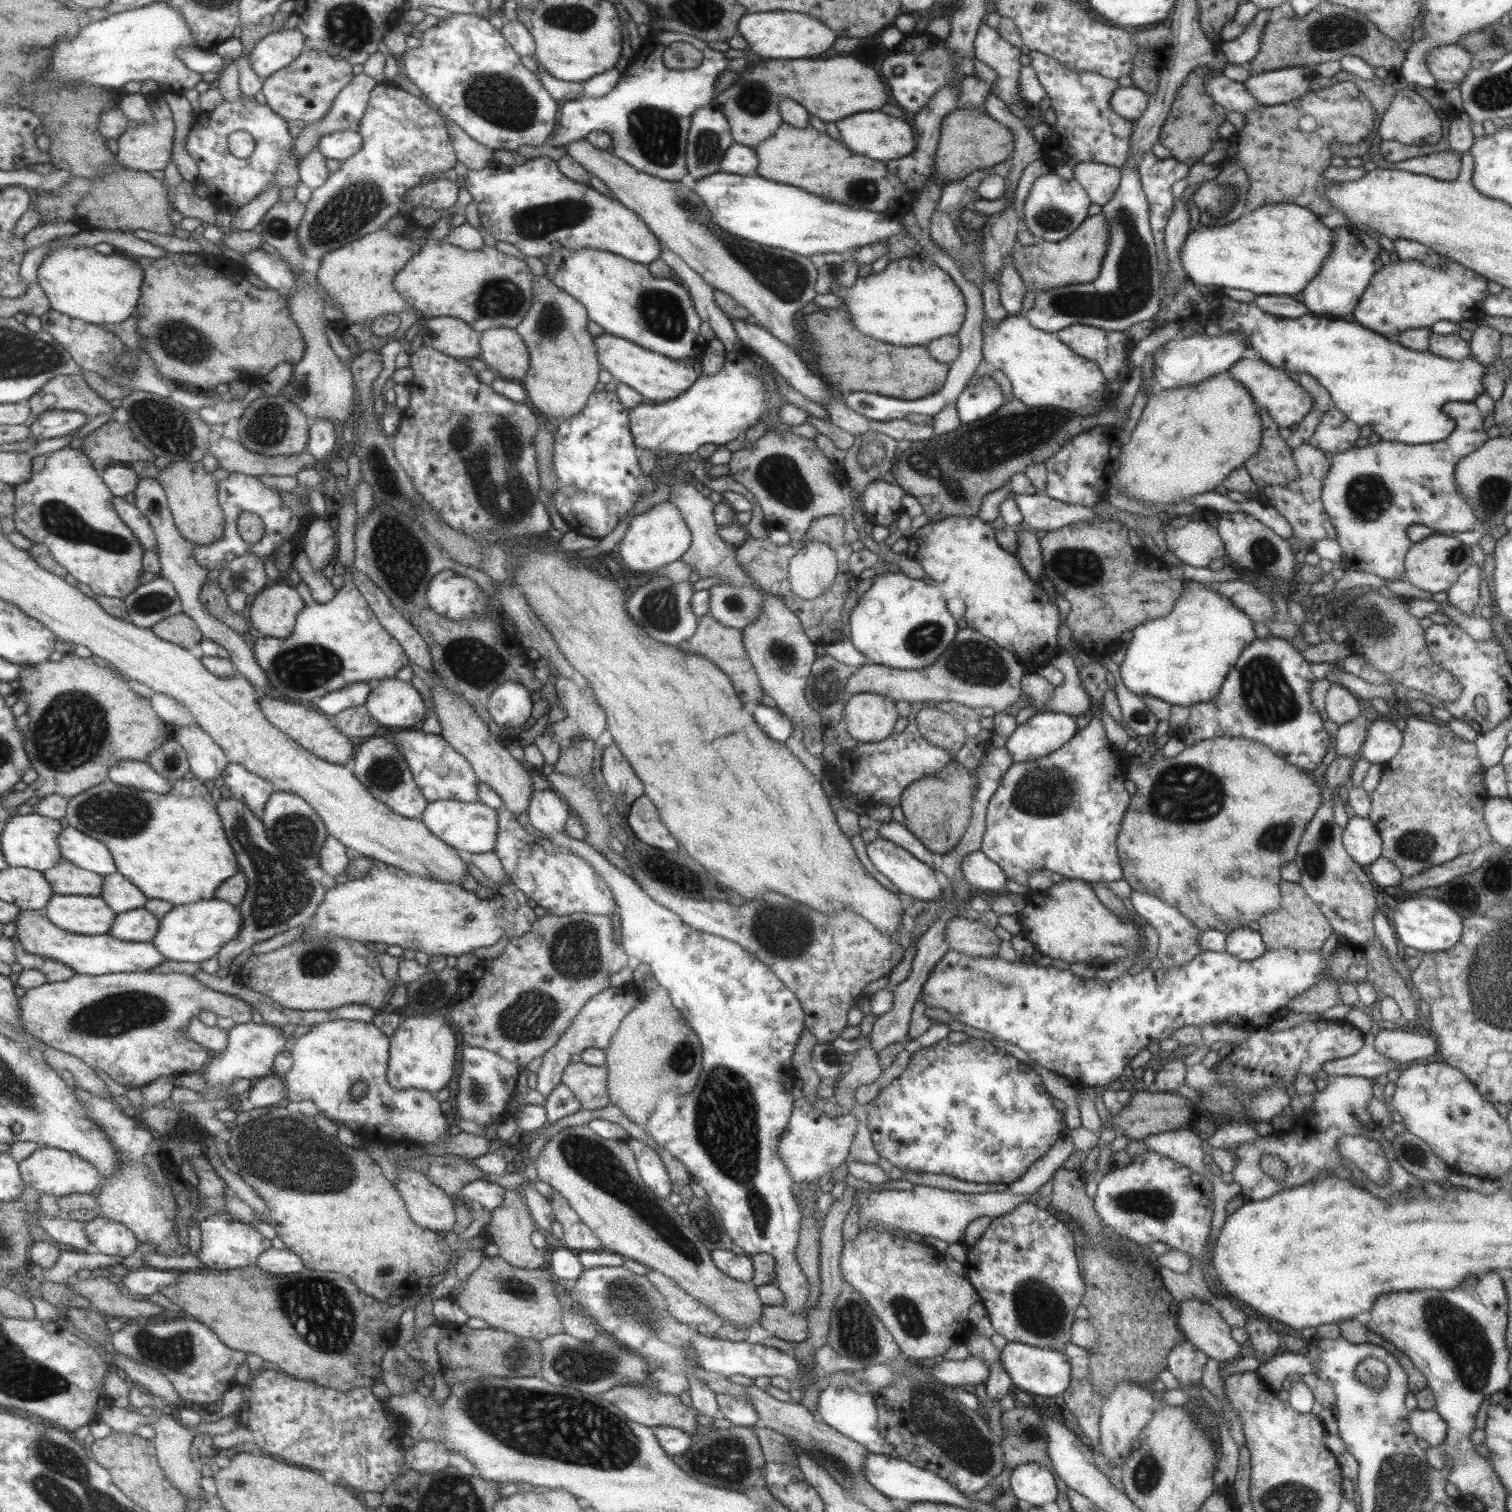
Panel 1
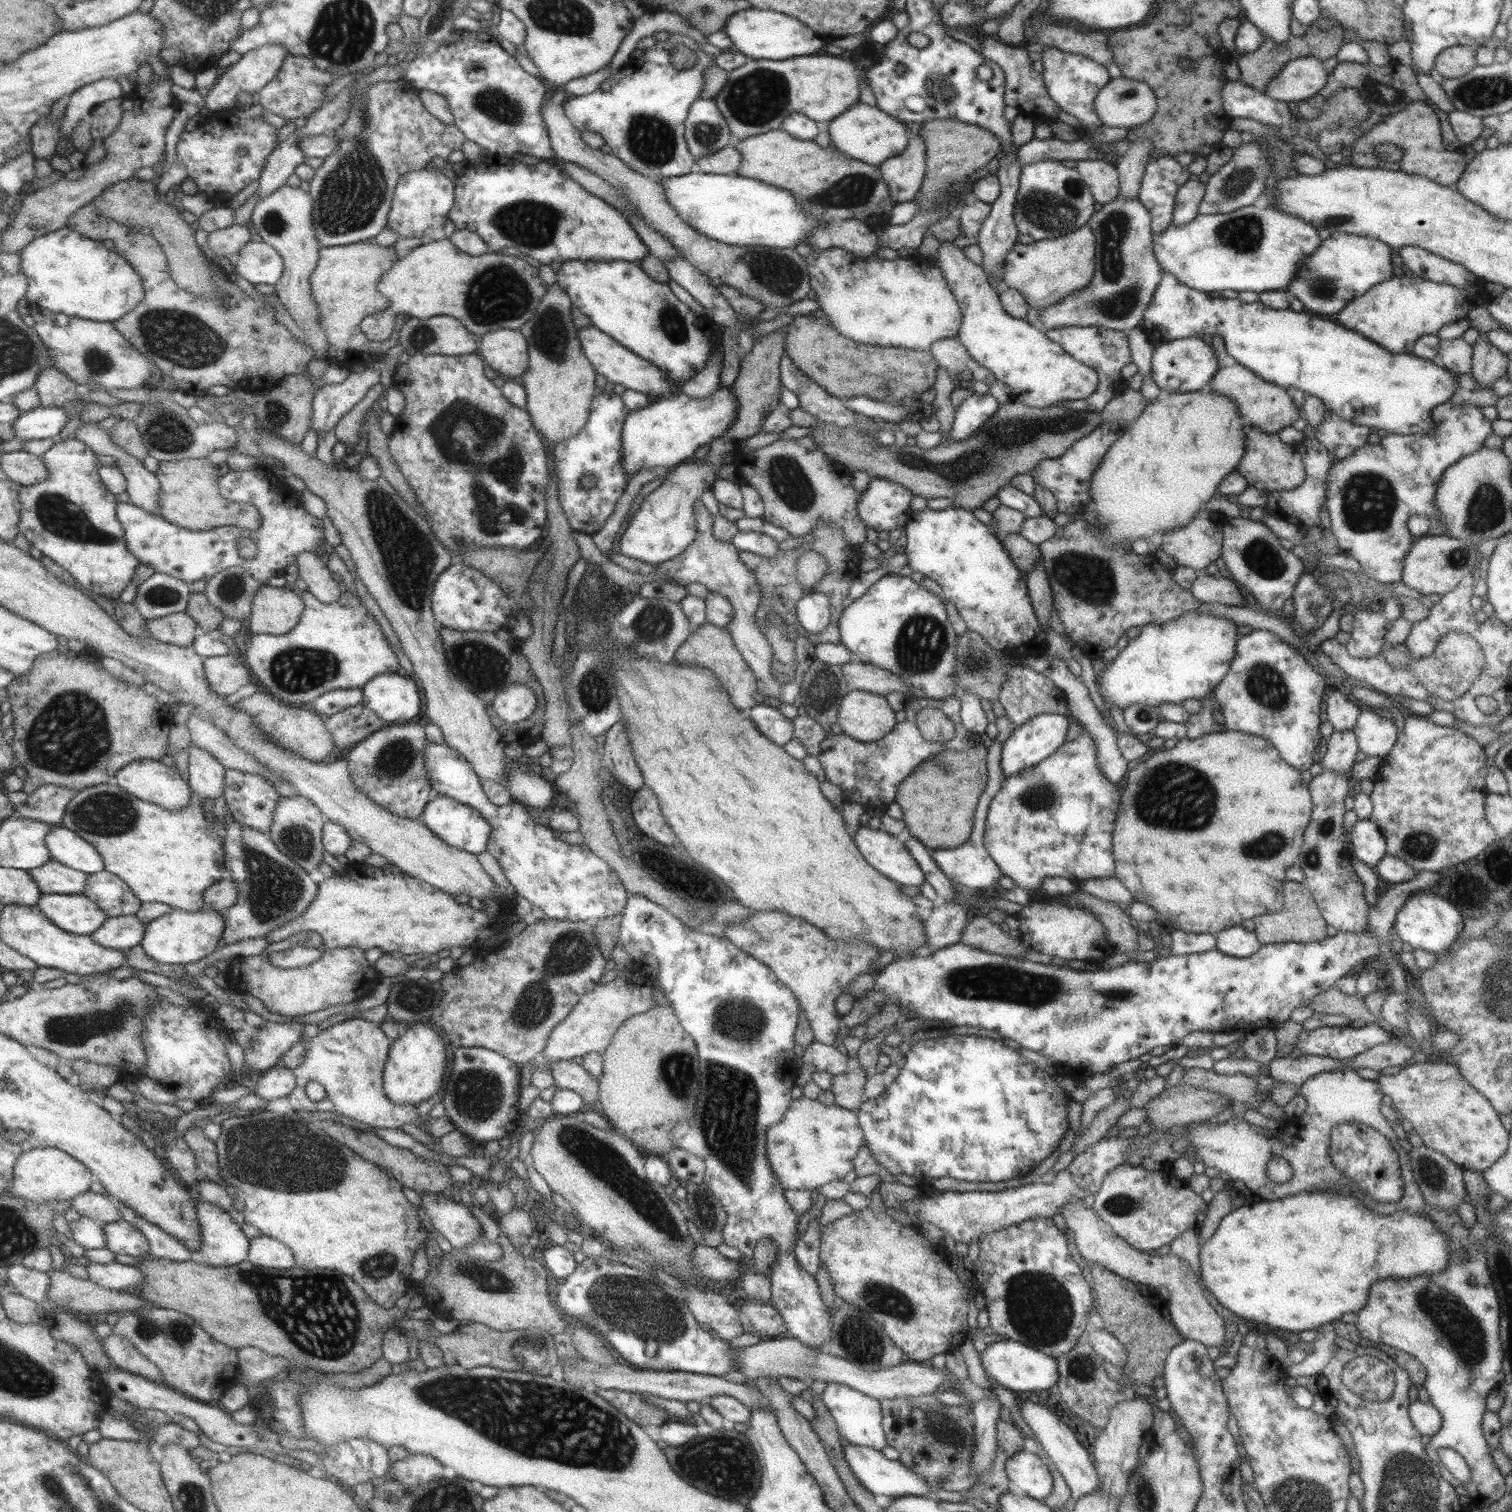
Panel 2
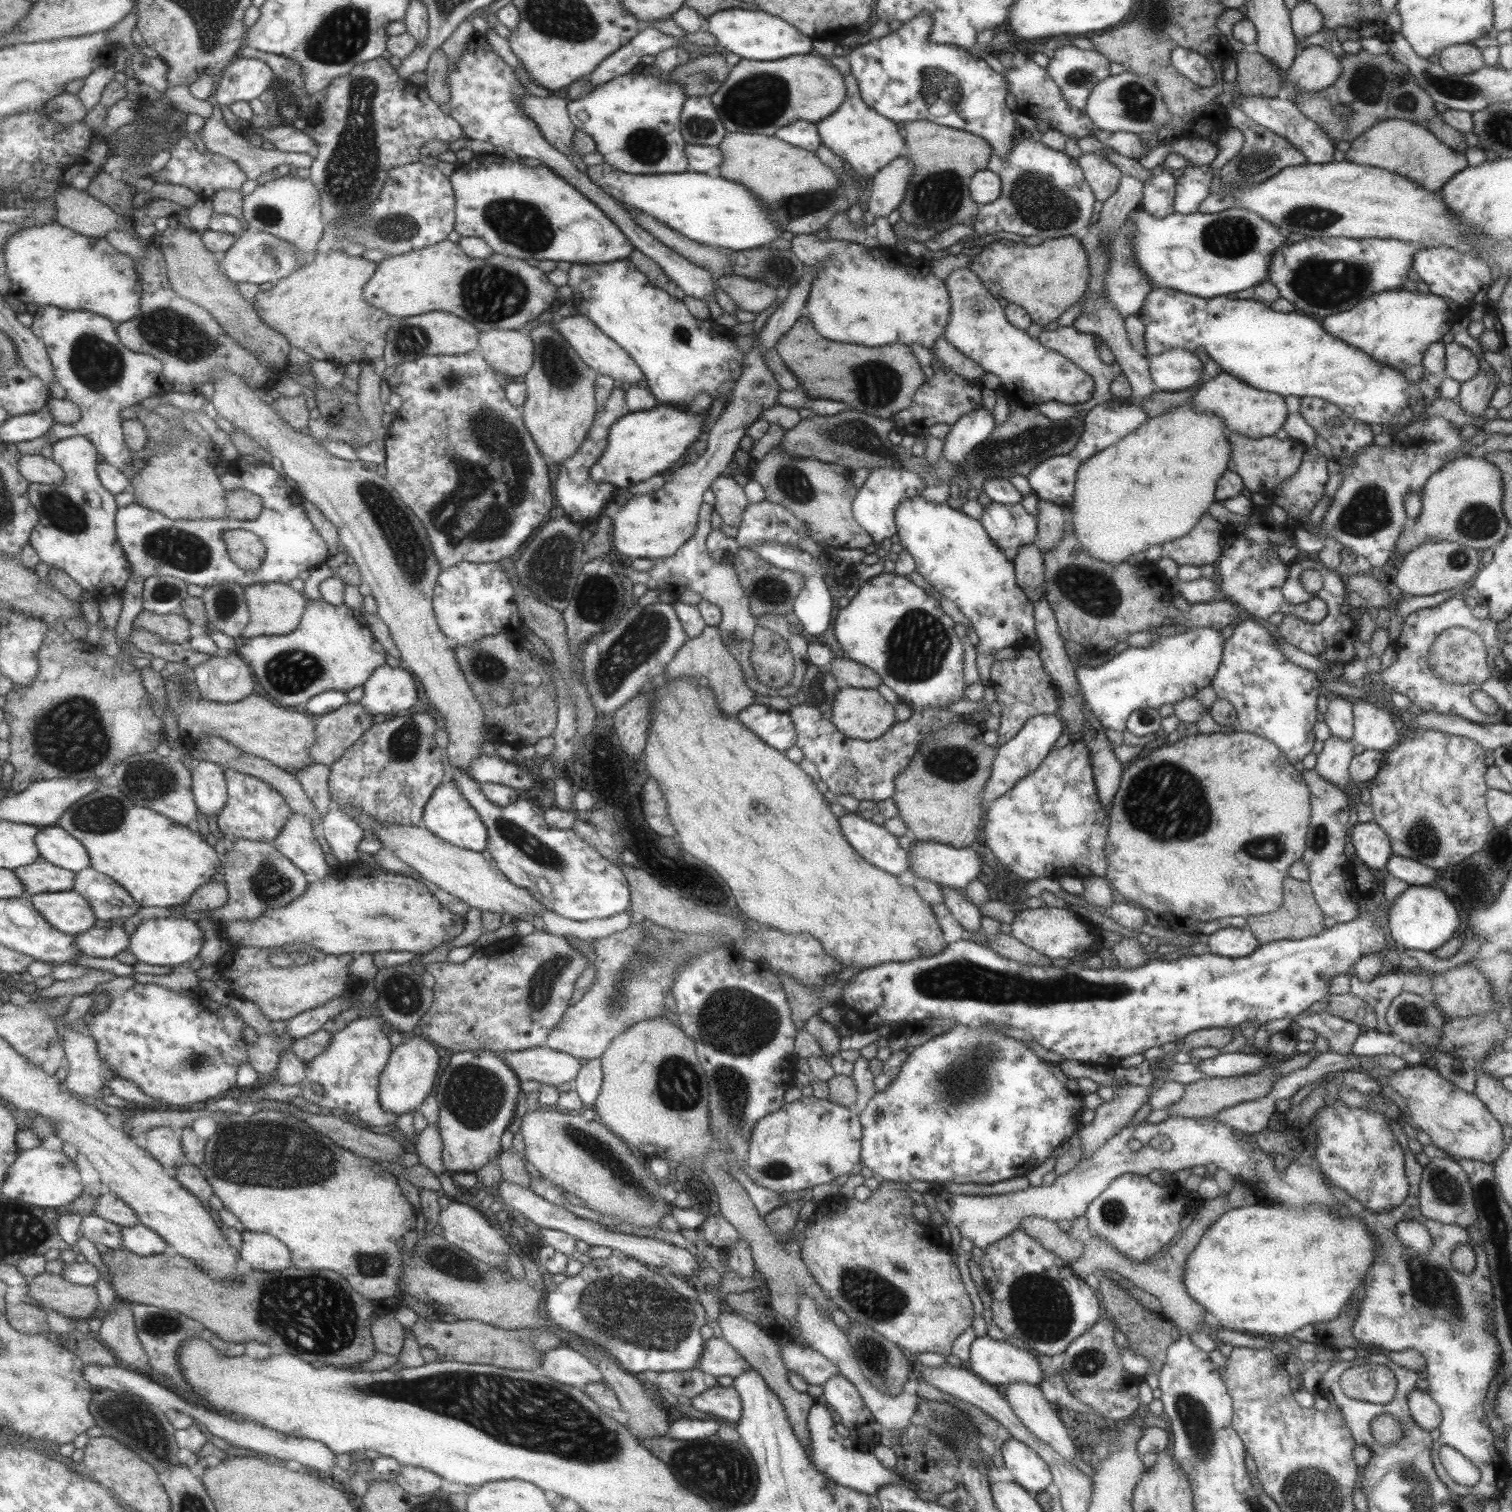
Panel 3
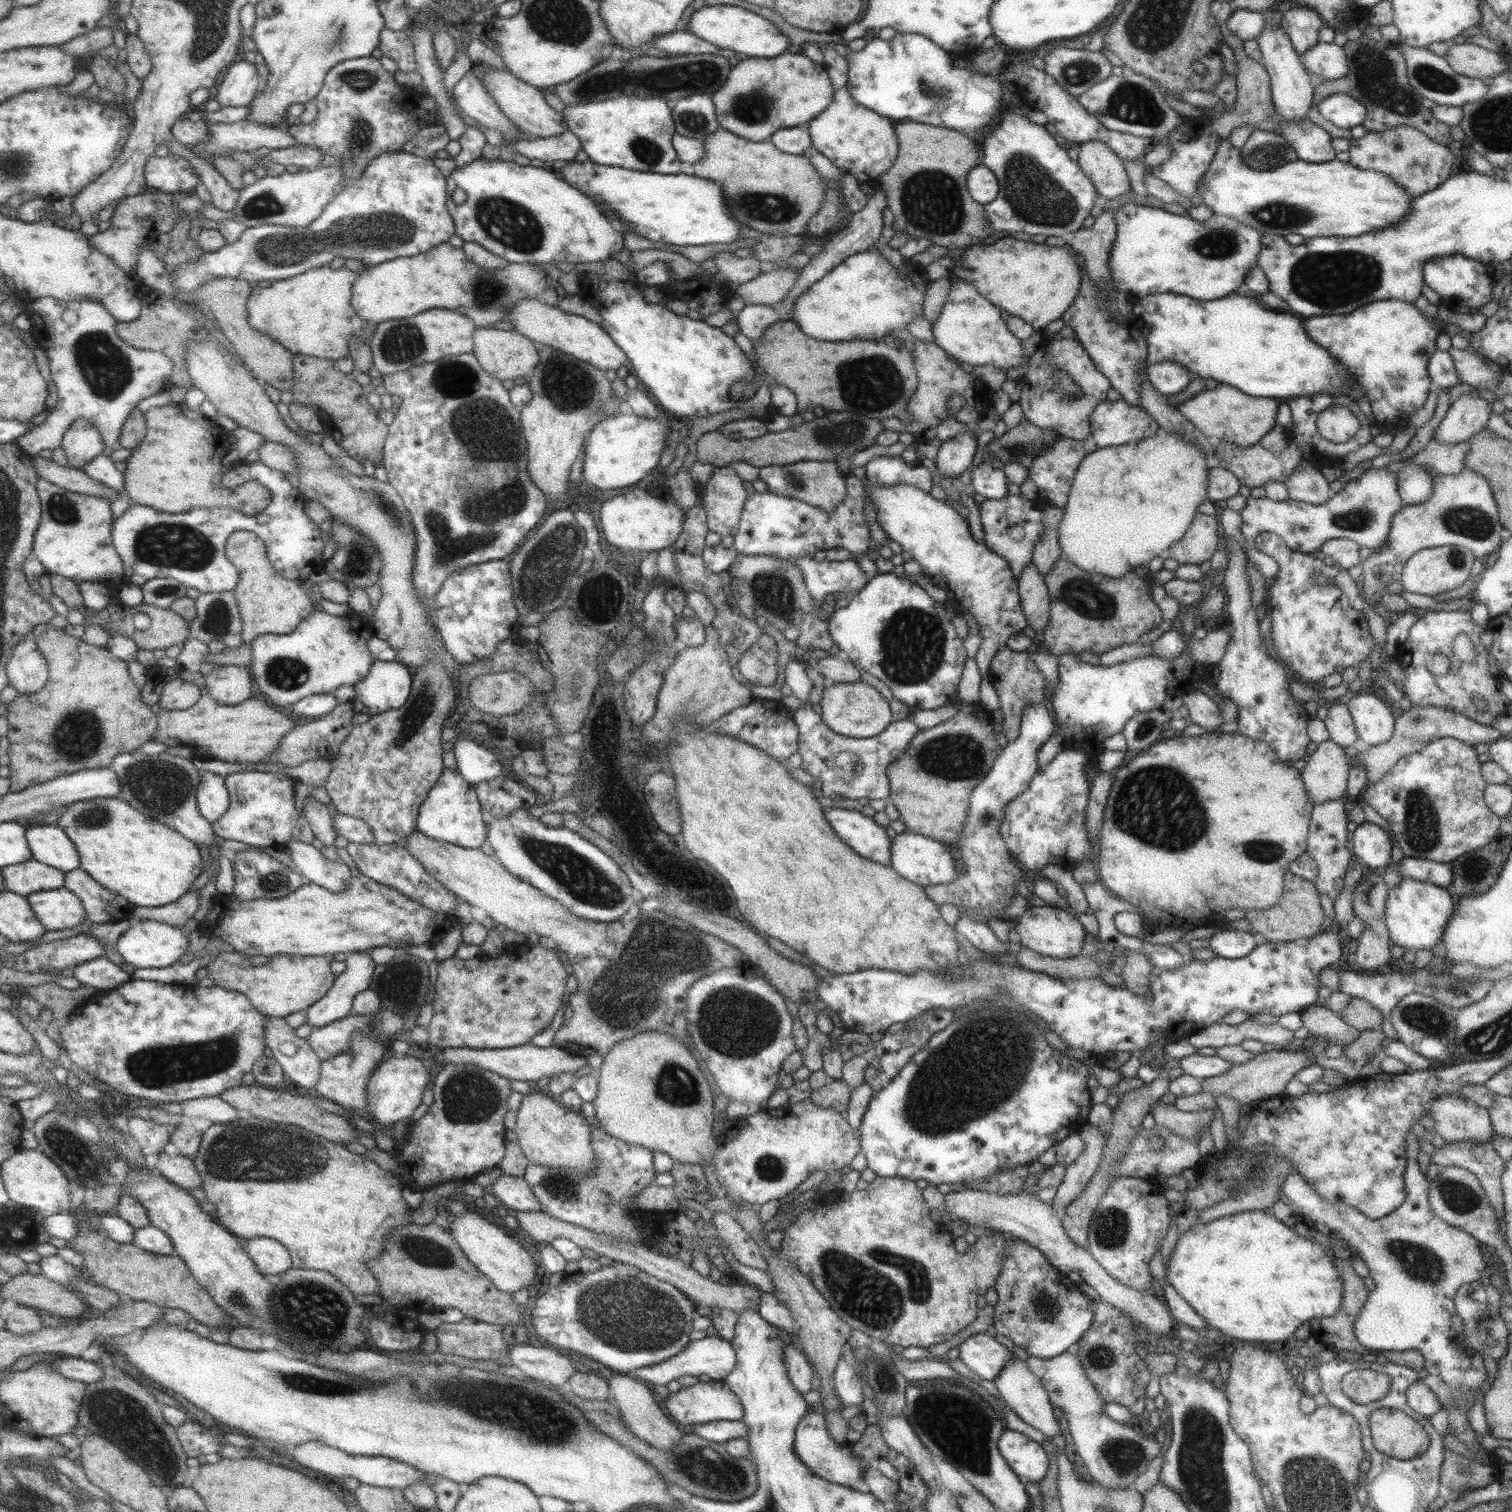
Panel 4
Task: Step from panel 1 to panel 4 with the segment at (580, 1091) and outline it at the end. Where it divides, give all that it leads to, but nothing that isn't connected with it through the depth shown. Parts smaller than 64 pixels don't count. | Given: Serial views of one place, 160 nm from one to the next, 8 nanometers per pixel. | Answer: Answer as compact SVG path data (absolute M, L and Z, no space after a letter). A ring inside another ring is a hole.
M525 1043L511 1048L498 1049L474 1049L474 1048L444 1048L437 1049L432 1057L436 1062L451 1064L472 1064L477 1068L494 1072L503 1078L510 1080L527 1081L533 1085L533 1082L541 1077L552 1077L560 1072L574 1072L586 1065L587 1059L582 1054L576 1054L557 1048L555 1046L537 1047Z

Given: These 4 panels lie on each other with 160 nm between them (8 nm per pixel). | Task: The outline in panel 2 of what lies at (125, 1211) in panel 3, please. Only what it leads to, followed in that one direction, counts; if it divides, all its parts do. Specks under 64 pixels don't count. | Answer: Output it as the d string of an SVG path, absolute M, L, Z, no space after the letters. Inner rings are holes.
M89 1190L82 1193L77 1196L77 1199L73 1199L73 1208L82 1216L95 1220L99 1226L103 1227L123 1219L118 1201L105 1192L95 1194Z

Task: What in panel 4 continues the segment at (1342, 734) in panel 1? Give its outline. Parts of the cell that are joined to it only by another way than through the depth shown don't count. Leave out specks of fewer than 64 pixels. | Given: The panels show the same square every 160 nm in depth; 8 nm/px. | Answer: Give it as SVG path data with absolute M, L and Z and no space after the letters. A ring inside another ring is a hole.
M1325 740L1317 745L1313 754L1305 757L1305 764L1300 770L1301 781L1313 805L1347 795L1350 755L1331 740Z

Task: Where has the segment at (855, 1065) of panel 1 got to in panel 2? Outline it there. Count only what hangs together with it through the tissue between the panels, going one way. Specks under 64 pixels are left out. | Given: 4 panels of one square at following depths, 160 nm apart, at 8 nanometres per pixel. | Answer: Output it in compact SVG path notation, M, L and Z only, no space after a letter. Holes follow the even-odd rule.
M862 1068L832 1075L832 1095L834 1104L855 1111L859 1108L864 1082L869 1076Z

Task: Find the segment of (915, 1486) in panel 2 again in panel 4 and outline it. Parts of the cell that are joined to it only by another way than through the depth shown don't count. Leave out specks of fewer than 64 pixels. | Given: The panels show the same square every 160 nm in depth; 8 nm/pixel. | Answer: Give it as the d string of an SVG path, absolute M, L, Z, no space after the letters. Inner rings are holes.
M810 1408L804 1414L801 1422L794 1430L792 1449L797 1459L807 1467L815 1476L823 1480L851 1487L857 1478L862 1478L862 1470L867 1468L862 1462L859 1466L859 1457L851 1455L851 1444L837 1444L829 1438L825 1428L824 1416L819 1408Z

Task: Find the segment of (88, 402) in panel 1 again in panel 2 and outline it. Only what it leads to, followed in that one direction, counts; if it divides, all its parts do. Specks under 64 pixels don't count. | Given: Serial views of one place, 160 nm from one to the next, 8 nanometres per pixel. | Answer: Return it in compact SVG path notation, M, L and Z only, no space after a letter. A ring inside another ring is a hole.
M57 368L43 370L36 380L41 402L46 407L65 407L65 404L75 401L83 388L72 378L60 372Z

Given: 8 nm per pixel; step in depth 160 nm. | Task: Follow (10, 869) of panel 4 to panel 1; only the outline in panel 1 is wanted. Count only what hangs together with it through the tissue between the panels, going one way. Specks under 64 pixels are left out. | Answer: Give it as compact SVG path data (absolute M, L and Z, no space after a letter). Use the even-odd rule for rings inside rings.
M65 858L44 873L57 894L99 896L105 882L103 875L81 868Z

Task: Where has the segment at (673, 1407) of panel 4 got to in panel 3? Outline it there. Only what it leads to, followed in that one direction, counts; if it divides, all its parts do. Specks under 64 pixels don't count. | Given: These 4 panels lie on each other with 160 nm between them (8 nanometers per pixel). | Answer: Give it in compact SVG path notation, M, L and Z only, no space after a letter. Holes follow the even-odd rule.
M715 1385L704 1392L690 1398L691 1406L703 1414L711 1414L713 1418L723 1418L735 1423L741 1416L741 1403L738 1392L729 1386Z

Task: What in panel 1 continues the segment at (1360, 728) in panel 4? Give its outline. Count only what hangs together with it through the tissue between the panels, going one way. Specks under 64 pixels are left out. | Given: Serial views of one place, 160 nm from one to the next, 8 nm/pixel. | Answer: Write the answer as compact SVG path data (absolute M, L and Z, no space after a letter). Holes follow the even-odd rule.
M1375 719L1367 726L1367 736L1361 746L1361 758L1365 758L1372 768L1389 762L1403 742L1402 733L1396 726L1385 720Z

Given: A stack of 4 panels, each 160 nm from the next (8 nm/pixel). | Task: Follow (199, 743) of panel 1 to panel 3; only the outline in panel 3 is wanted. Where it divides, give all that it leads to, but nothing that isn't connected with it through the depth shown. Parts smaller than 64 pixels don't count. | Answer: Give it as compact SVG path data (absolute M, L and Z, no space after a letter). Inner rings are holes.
M199 762L193 771L193 787L200 813L206 816L219 815L228 806L230 794L226 769L219 763Z

